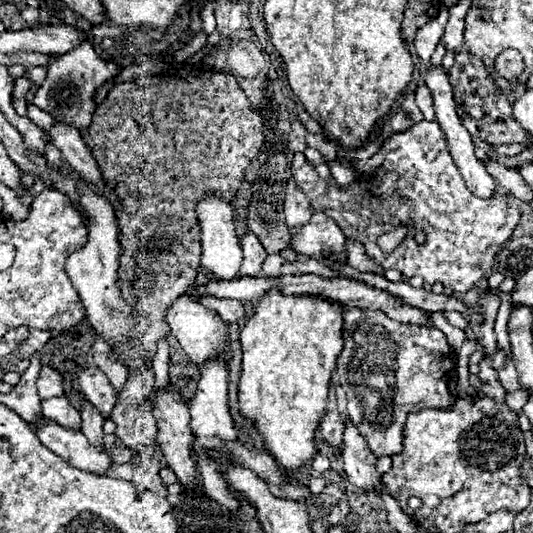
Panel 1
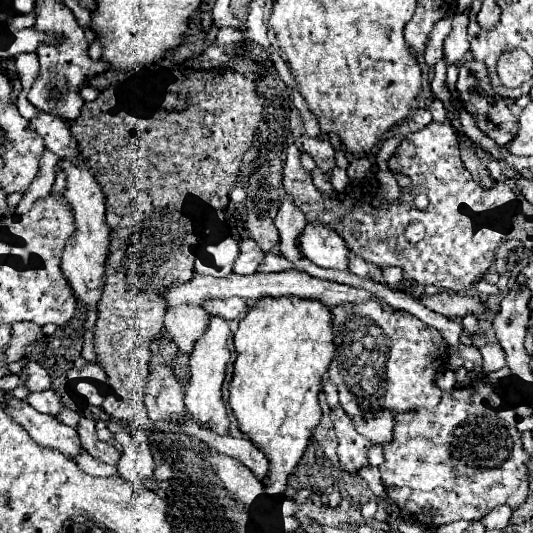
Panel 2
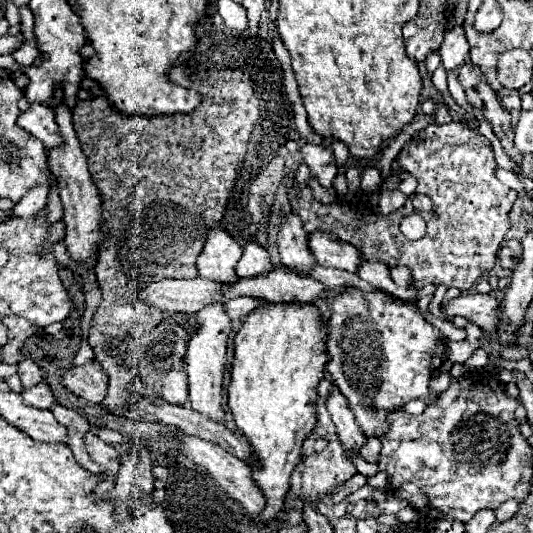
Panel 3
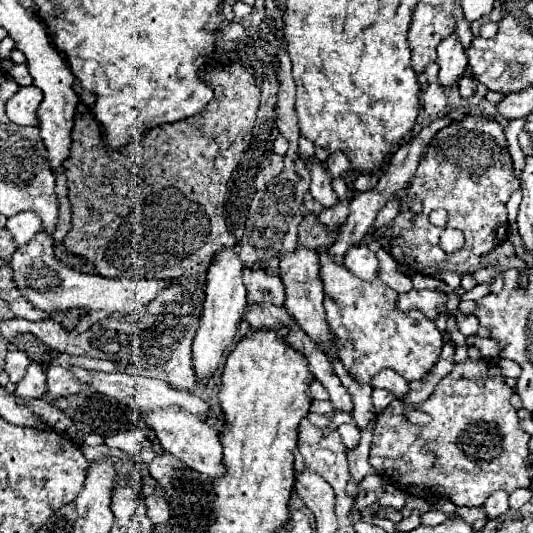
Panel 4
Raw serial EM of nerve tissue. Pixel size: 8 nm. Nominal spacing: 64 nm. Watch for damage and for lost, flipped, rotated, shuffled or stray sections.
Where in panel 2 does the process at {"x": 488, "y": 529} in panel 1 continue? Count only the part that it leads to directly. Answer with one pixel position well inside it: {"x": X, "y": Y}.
{"x": 499, "y": 518}

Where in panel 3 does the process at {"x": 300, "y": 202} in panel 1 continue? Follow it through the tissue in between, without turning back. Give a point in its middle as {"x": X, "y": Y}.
{"x": 295, "y": 255}

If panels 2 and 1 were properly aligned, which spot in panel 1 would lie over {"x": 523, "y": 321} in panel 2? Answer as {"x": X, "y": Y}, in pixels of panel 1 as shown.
{"x": 529, "y": 323}

